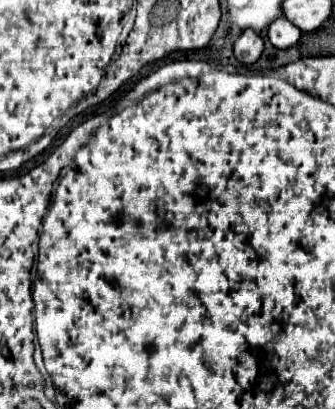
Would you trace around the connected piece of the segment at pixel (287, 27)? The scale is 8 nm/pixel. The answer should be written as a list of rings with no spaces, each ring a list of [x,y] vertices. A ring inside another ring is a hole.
[[[279,17],[279,19],[275,19],[269,25],[267,37],[269,37],[269,41],[271,41],[273,47],[287,49],[287,47],[291,47],[291,45],[295,45],[299,41],[301,31],[293,23],[289,23],[285,17]]]

